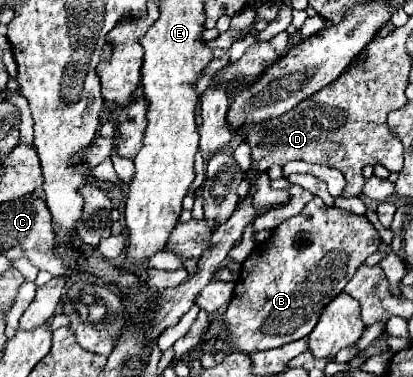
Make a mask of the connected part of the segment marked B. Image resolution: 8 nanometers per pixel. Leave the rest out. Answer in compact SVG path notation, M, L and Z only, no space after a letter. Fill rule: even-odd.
M313 198L297 216L279 224L269 240L255 244L249 258L241 264L233 298L223 314L231 346L239 352L251 354L255 350L279 348L307 338L321 316L321 308L325 308L337 292L343 292L345 284L353 278L353 272L357 272L365 258L377 252L379 246L381 236L365 216L355 216L341 208L329 208L321 198Z

